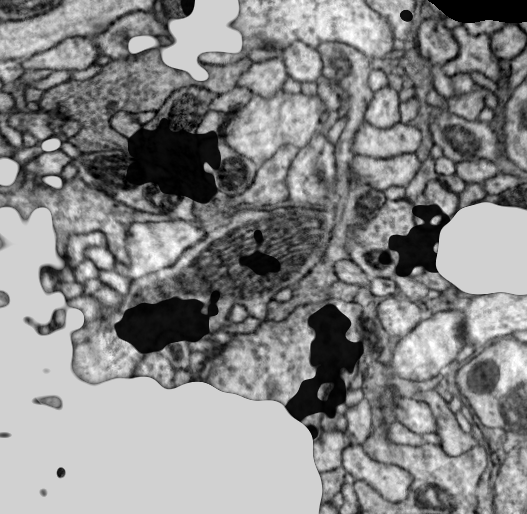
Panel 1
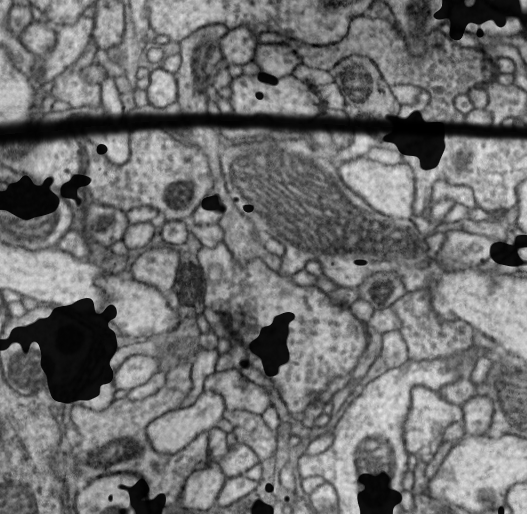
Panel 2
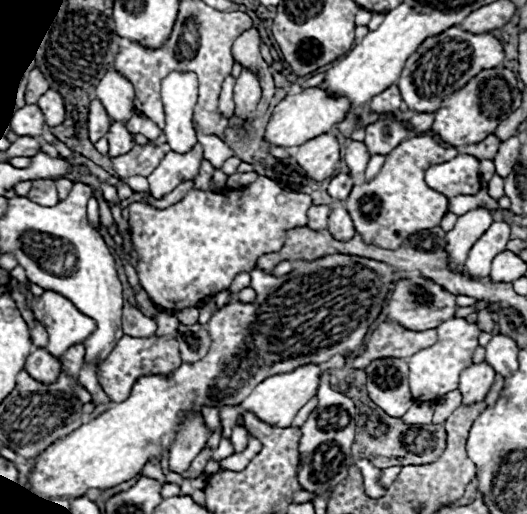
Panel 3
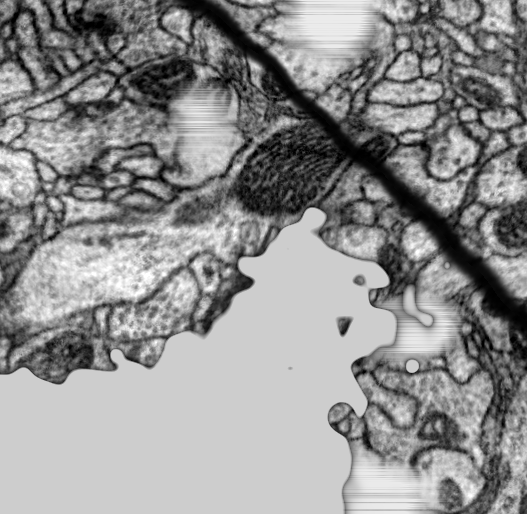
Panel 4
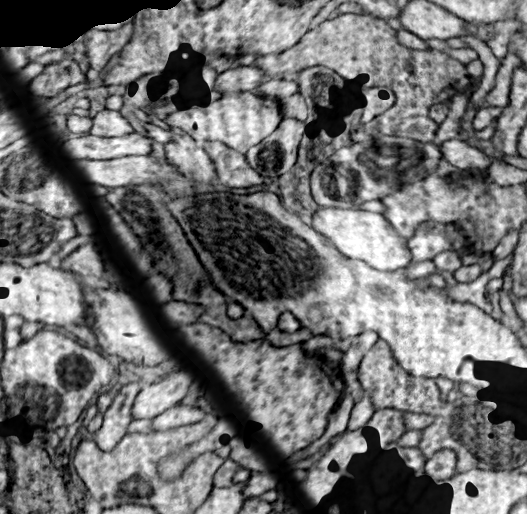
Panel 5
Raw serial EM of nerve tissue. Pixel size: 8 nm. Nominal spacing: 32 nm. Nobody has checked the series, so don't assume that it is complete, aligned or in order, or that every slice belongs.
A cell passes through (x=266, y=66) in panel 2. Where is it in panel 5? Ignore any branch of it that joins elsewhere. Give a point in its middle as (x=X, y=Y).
(x=240, y=78)

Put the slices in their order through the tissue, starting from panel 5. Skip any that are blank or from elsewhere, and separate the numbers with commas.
5, 4, 1, 3, 2

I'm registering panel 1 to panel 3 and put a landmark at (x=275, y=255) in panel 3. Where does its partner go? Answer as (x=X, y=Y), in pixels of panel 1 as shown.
(x=291, y=307)

